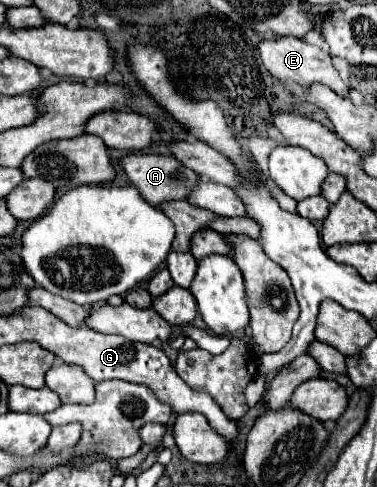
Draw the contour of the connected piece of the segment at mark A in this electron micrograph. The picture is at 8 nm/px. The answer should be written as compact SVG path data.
M127 154L119 160L121 168L125 170L129 182L141 192L141 196L151 204L151 206L159 206L165 200L185 200L189 196L189 192L193 190L193 186L197 186L199 176L185 168L177 158L173 156L155 156L155 154Z

